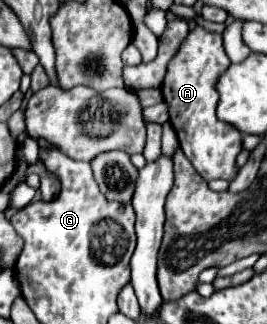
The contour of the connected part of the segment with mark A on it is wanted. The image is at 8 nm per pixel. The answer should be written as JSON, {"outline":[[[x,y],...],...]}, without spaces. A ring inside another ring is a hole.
{"outline":[[[197,25],[193,31],[189,31],[187,39],[181,43],[177,57],[169,61],[167,75],[161,85],[163,101],[169,109],[169,121],[177,133],[179,147],[183,149],[185,157],[193,163],[195,171],[205,179],[225,179],[231,181],[237,175],[235,159],[241,151],[241,139],[243,135],[237,133],[231,125],[225,125],[217,119],[217,77],[231,65],[225,47],[223,37],[219,33],[211,33]]]}

